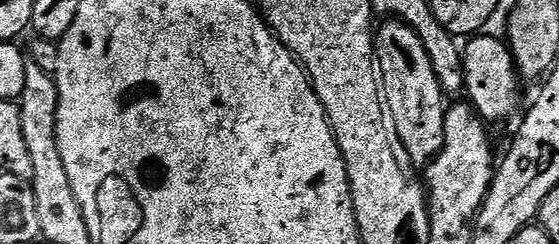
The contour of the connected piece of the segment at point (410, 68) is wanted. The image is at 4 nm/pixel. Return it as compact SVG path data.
M398 19L383 23L386 24L377 28L374 37L374 57L388 119L405 158L411 164L429 165L444 145L447 109L447 104L442 103L444 92L436 77L432 57L428 57L428 49L424 49L424 41L420 41L416 29Z

